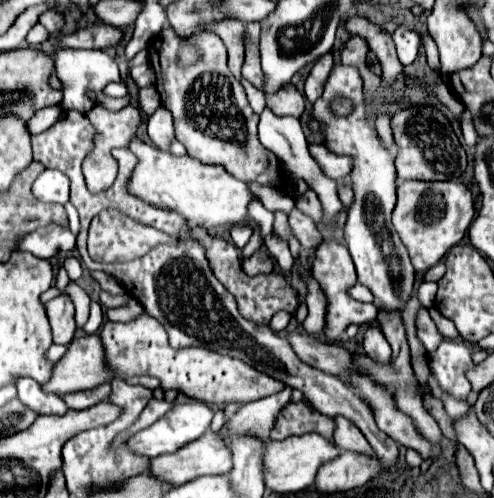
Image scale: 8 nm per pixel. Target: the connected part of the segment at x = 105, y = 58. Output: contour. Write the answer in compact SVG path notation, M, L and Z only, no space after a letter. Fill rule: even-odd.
M56 50L54 54L54 62L56 62L56 72L58 78L62 80L63 100L61 102L64 110L78 110L78 112L90 112L94 108L94 98L86 96L86 90L92 90L94 94L102 92L104 86L108 82L118 82L120 74L118 74L118 64L116 60L104 52L104 50Z

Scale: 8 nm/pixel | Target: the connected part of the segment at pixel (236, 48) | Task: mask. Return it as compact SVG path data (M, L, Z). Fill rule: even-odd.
M224 19L210 24L208 30L222 38L224 46L228 48L228 58L232 60L232 62L228 62L230 72L240 80L240 68L244 62L245 25L239 20Z

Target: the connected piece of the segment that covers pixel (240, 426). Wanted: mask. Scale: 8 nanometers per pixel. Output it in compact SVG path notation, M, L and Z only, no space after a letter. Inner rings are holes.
M284 388L278 394L244 404L242 410L232 418L232 432L250 432L266 440L270 428L274 426L276 414L290 400L290 394L292 388Z

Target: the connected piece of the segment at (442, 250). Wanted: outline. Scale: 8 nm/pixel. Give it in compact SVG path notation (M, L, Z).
M406 180L398 186L398 204L392 212L392 224L408 248L408 256L416 272L426 272L436 266L446 252L458 244L468 232L474 220L472 194L464 184L446 182L422 182Z

